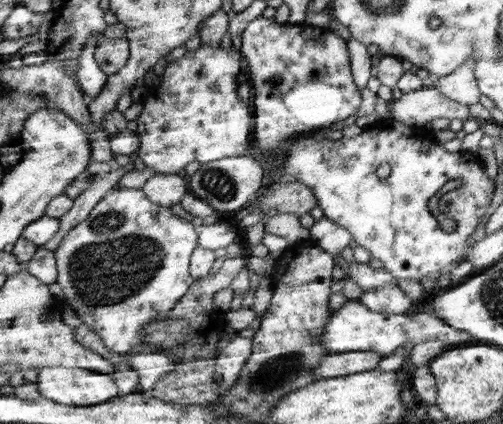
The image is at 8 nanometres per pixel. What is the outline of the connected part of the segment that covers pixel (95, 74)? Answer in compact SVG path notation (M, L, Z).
M94 35L86 43L86 47L78 59L78 69L75 74L77 75L79 86L82 86L87 104L93 102L93 98L103 90L103 86L107 82L108 76L99 69L99 64L97 64L94 58L95 48L103 40L105 40L103 35Z

